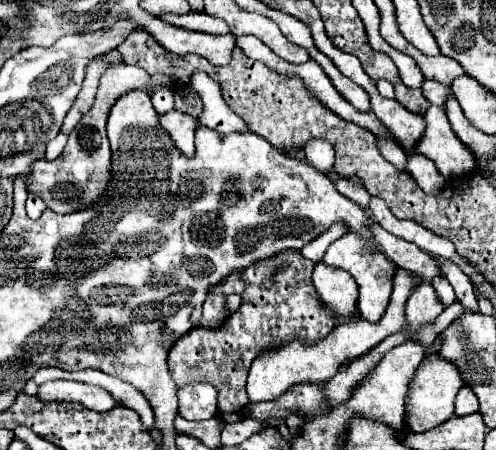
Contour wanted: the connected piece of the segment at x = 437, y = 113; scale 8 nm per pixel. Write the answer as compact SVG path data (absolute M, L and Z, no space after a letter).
M431 105L425 113L425 123L425 135L417 143L415 151L435 162L447 180L468 176L475 169L475 155L471 155L471 151L453 133L445 111Z

